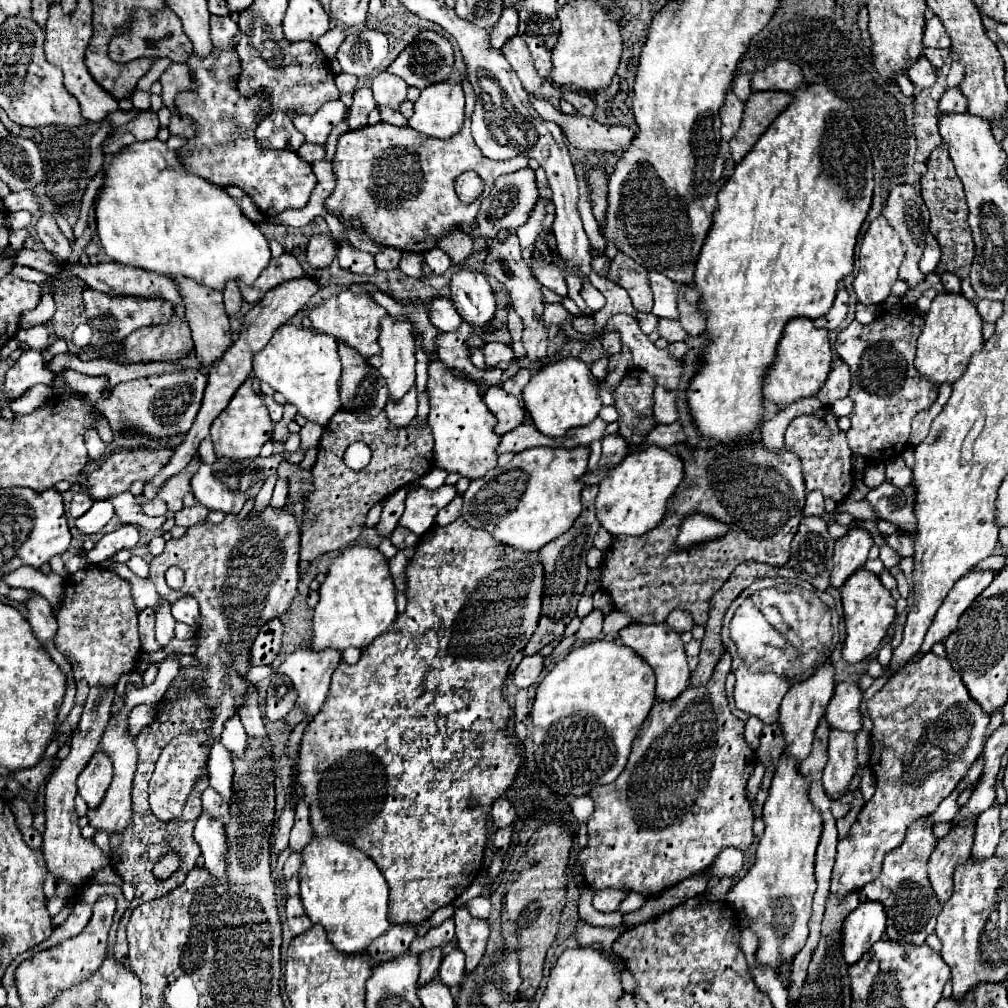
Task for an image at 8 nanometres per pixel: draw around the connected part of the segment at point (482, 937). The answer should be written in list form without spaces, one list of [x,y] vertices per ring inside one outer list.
[[[455,908],[453,920],[455,920],[455,942],[457,948],[461,948],[463,954],[467,956],[465,974],[469,974],[477,968],[485,952],[485,944],[489,938],[489,922],[473,918],[467,912],[461,914],[461,908]]]

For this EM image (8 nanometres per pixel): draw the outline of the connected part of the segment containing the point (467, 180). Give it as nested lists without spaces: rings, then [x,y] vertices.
[[[465,172],[457,178],[455,190],[457,190],[459,200],[469,204],[469,202],[477,200],[483,194],[483,184],[481,184],[481,178],[475,172]]]

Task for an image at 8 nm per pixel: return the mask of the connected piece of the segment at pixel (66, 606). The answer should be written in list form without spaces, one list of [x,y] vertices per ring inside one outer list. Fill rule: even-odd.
[[[89,566],[65,578],[65,596],[57,616],[59,628],[55,636],[55,646],[71,662],[77,680],[77,704],[59,726],[61,734],[73,732],[77,728],[83,712],[83,702],[87,700],[91,686],[115,686],[123,672],[135,668],[135,662],[141,654],[137,652],[137,618],[130,584],[119,578],[115,572],[99,566]]]

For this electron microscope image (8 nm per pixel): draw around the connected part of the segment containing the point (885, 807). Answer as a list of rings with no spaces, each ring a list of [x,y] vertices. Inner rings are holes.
[[[931,652],[921,656],[921,660],[917,662],[915,660],[907,662],[897,672],[897,676],[891,676],[891,680],[871,700],[867,700],[867,708],[875,724],[871,734],[873,750],[871,750],[869,766],[877,780],[877,792],[863,806],[849,834],[843,840],[839,840],[837,862],[831,878],[831,892],[839,900],[863,888],[867,882],[873,882],[881,872],[885,854],[903,844],[905,832],[913,824],[913,820],[931,816],[935,808],[959,786],[959,782],[969,772],[971,764],[983,752],[985,730],[989,726],[989,716],[985,716],[985,712],[981,712],[981,708],[973,704],[961,676],[957,676],[949,660],[937,658]]]

